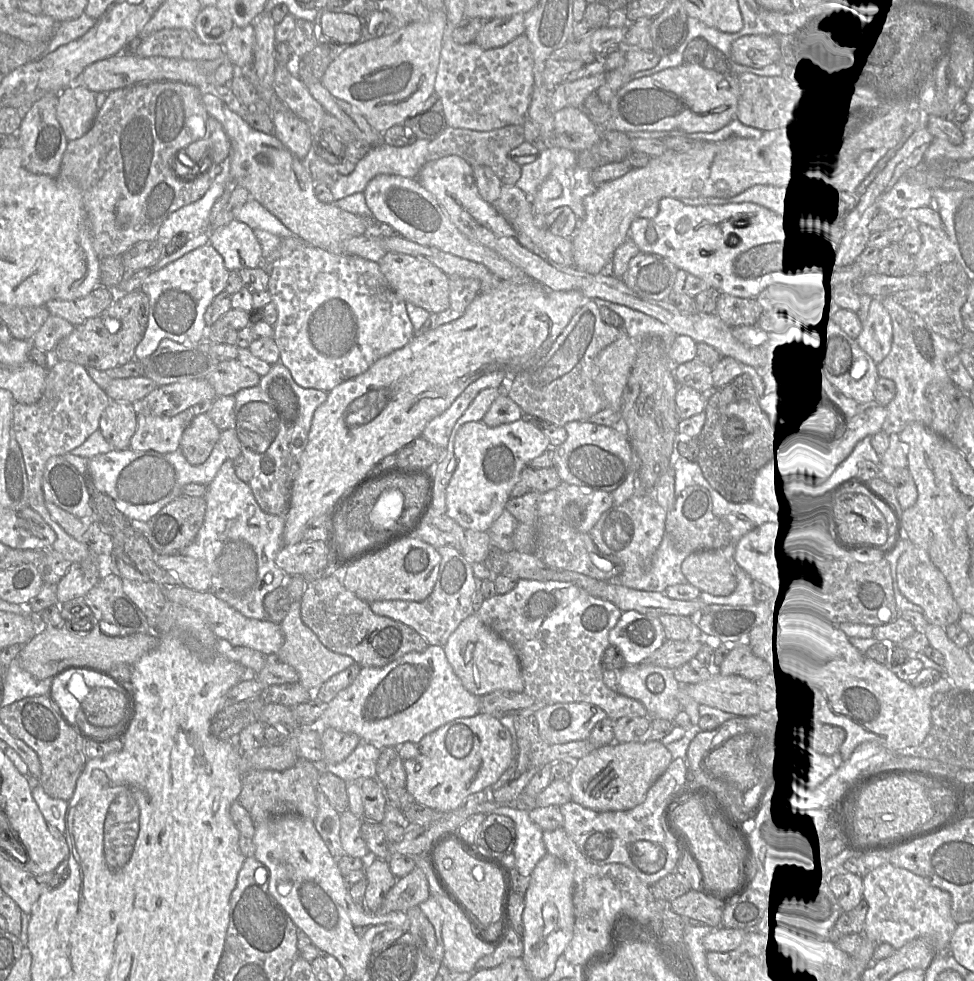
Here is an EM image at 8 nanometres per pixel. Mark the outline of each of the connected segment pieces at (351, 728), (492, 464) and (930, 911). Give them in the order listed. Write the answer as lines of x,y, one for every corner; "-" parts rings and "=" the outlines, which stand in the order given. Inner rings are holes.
429,645
424,652
410,652
384,667
362,667
358,677
328,703
319,718
319,727
331,727
358,735
361,742
378,748
398,747
405,742
419,742
444,724
472,717
481,712
480,698
470,693
455,674
444,648
=
523,418
497,427
488,427
482,421
463,424
454,439
456,468
446,489
446,515
464,529
488,532
493,522
505,510
510,493
522,470
531,460
550,448
552,447
548,437
538,427
=
890,862
869,870
863,877
863,884
863,897
868,902
863,933
869,940
876,944
887,942
896,950
913,939
922,938
929,941
936,954
945,952
947,947
950,947
957,923
951,915
951,895
948,892
933,886
923,877

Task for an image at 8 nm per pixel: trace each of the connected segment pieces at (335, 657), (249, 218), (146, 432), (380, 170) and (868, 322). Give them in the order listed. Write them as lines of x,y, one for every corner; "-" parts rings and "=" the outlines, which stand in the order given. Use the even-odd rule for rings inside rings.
301,576
287,577
285,586
291,597
291,606
284,620
281,630
284,636
282,647
276,653
279,661
292,666
298,673
299,683
311,693
314,693
333,675
345,670
355,663
350,656
335,653
325,647
316,634
304,624
301,618
301,601
308,584
308,579
=
250,193
249,200
238,211
236,210
234,219
247,224
252,230
264,230
281,239
296,236
277,217
253,199
=
191,409
172,417
137,414
137,426
129,448
133,451
172,453
179,448
182,434
193,417
=
416,139
414,143
395,147
384,142
372,146
370,151
358,162
349,175
340,175
336,183
331,187
334,200
340,200
354,193
365,190
371,179
379,174
398,175
406,178
417,178
421,167
427,162
426,155
430,141
=
872,297
868,315
862,322
862,330
856,341
874,363
879,364
890,352
892,344
892,324
882,298

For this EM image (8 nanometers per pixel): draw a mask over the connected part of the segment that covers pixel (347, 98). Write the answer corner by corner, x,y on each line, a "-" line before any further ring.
434,10
427,21
414,22
390,34
352,44
330,63
320,83
334,97
349,103
360,112
375,131
383,134
390,127
402,125
407,118
416,115
434,93
446,25
445,10

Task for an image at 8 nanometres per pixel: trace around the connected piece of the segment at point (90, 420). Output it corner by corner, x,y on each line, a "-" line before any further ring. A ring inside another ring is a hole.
50,360
46,386
42,397
34,404
15,403
13,407
13,431
19,444
29,483
29,506
36,511
49,525
53,520
45,506
42,490
42,477
47,460
52,456
63,456
79,447
97,429
99,429
100,417
110,403
109,397
94,380
89,376
84,366
63,361

